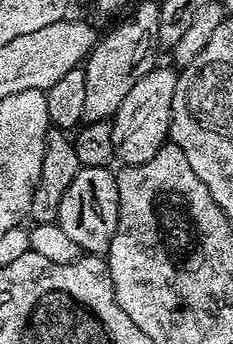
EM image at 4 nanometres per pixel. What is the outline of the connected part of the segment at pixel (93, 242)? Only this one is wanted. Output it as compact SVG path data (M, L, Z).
M83 166L81 171L71 180L71 188L63 192L63 200L59 203L57 226L75 244L79 244L82 252L89 256L105 256L109 253L109 245L117 235L119 220L119 188L117 175L109 166Z

